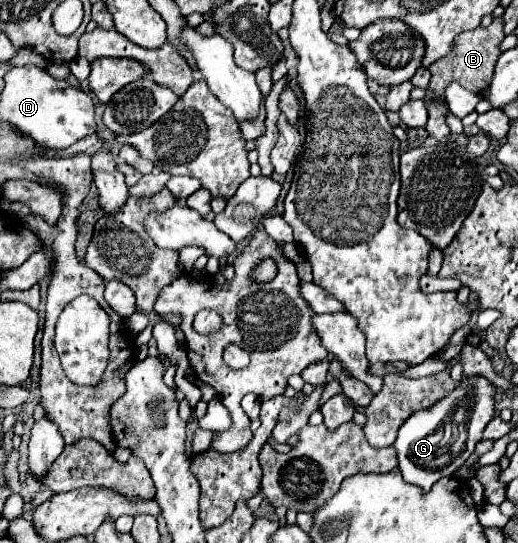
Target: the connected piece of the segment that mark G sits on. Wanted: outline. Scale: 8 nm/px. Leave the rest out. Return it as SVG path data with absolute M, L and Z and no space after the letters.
M471 376L467 380L461 380L459 386L451 394L447 394L439 404L415 412L399 428L397 440L393 444L399 460L397 468L403 472L403 478L409 484L429 490L439 478L451 476L457 468L461 468L475 450L475 444L481 440L483 428L495 414L493 396L495 388L487 378Z

